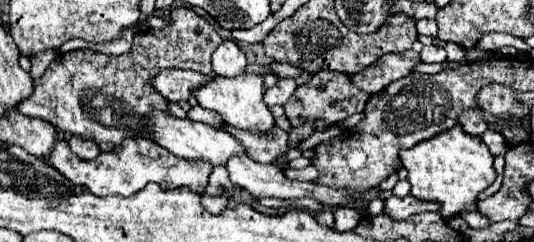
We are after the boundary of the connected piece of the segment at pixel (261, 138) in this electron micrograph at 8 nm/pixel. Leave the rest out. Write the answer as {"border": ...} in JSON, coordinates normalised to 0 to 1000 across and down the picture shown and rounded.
{"border":[[[419,512],[416,537],[427,537],[427,554],[434,554],[442,579],[449,579],[449,595],[457,595],[468,653],[479,669],[491,669],[491,678],[513,678],[539,620],[539,603],[536,603],[539,554],[532,537],[524,537],[521,521],[513,521],[506,554],[476,554],[476,545],[461,545],[461,537],[442,537],[442,529],[431,529],[427,512]]]}

